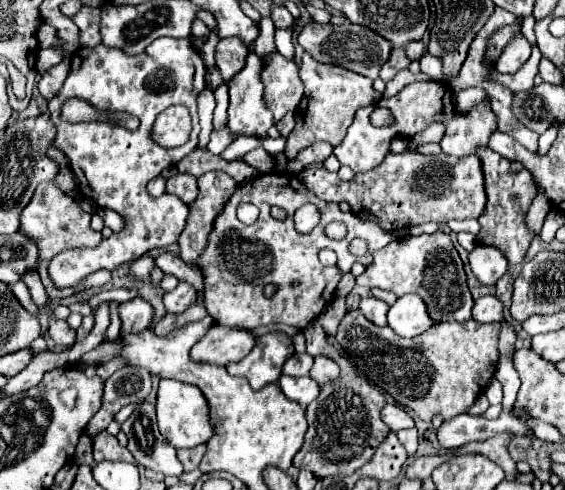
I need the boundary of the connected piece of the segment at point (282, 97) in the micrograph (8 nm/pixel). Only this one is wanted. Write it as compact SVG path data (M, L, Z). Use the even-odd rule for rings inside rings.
M279 51L271 53L265 61L263 61L263 71L261 71L261 81L265 85L263 91L263 101L267 105L267 109L273 114L274 124L276 125L285 113L295 111L301 103L303 97L303 89L301 89L301 79L297 77L297 63L293 59L283 57Z

